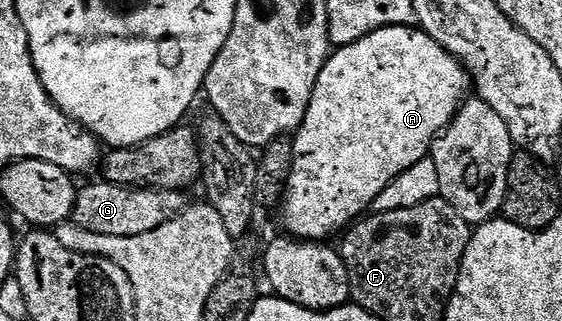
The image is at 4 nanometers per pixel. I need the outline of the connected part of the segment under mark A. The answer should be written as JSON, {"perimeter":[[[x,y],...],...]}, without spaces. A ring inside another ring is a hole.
{"perimeter":[[[416,26],[411,27],[384,27],[367,37],[363,37],[360,43],[352,43],[346,47],[336,48],[330,54],[329,60],[323,65],[319,73],[319,81],[315,81],[315,89],[311,97],[311,105],[307,105],[307,113],[303,117],[301,126],[297,128],[292,136],[293,145],[293,164],[291,165],[291,177],[285,187],[285,198],[283,200],[283,212],[285,211],[285,227],[290,236],[302,241],[325,241],[337,230],[348,228],[354,221],[362,218],[372,208],[375,197],[391,185],[393,179],[398,179],[404,171],[411,169],[419,161],[423,161],[433,150],[433,143],[448,127],[449,122],[457,116],[458,109],[461,108],[463,100],[471,87],[471,76],[465,70],[465,66],[439,41],[435,41],[425,31]]]}

